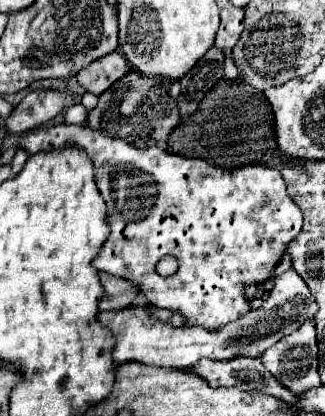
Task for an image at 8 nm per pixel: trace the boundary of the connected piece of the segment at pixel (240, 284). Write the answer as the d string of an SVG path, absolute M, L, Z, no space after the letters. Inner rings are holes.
M65 123L25 133L19 139L19 147L35 155L39 151L63 149L69 141L73 147L87 151L87 157L93 161L97 187L107 205L107 225L111 233L93 259L93 267L141 285L141 293L151 305L179 311L187 317L187 325L217 329L243 317L251 309L245 289L263 283L275 273L287 245L301 231L303 213L287 195L279 169L263 165L223 169L209 165L205 159L173 155L159 147L135 149L123 143L123 139L109 139L87 125ZM165 255L173 255L179 261L179 271L171 277L161 277L155 271L157 261Z

